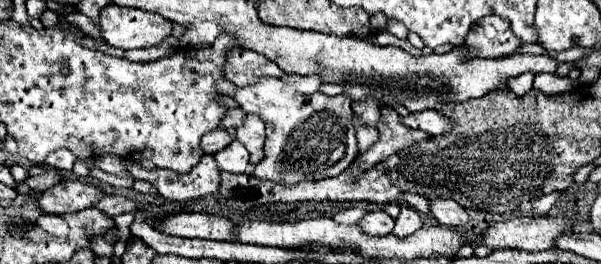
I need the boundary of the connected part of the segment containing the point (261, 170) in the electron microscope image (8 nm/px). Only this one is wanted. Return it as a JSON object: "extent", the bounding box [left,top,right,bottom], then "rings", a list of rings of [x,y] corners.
{"extent":[235,77,357,183],"rings":[[[263,77],[255,85],[239,87],[235,93],[235,101],[243,111],[259,115],[267,129],[265,157],[253,171],[253,175],[259,179],[299,183],[305,179],[317,181],[337,177],[357,157],[355,127],[351,123],[351,99],[345,95],[299,95],[291,93],[281,79]]]}

